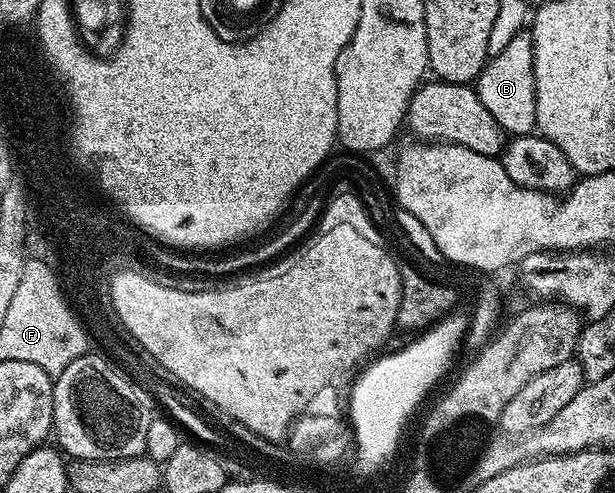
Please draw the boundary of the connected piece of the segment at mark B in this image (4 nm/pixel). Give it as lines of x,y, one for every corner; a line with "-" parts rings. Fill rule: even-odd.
522,32
513,37
501,52
487,59
473,89
479,95
481,104
489,111
489,116
497,120
504,135
529,134
536,129
535,124
535,73
533,72
533,48
531,35

